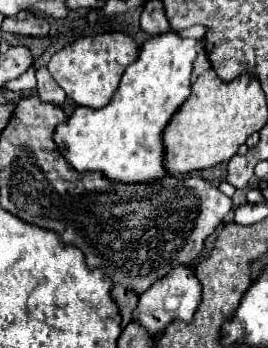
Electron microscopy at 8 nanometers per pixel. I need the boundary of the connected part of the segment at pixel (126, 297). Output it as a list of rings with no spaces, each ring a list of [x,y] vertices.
[[[120,284],[113,286],[111,295],[117,304],[119,311],[121,311],[122,321],[120,325],[124,328],[126,324],[129,324],[132,321],[132,312],[137,306],[139,295]]]

